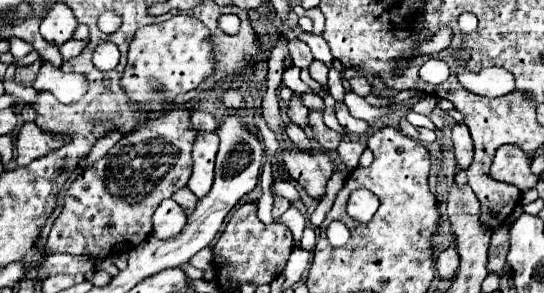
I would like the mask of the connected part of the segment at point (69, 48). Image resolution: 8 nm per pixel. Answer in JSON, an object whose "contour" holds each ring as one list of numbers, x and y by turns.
{"contour":[[69,39,67,43,63,43,61,47,59,47,59,51,61,51,61,55,63,55,63,59,67,61,67,59,71,59,71,57,77,57,83,49,85,49,85,45,87,45,87,41,77,41,77,39]]}

